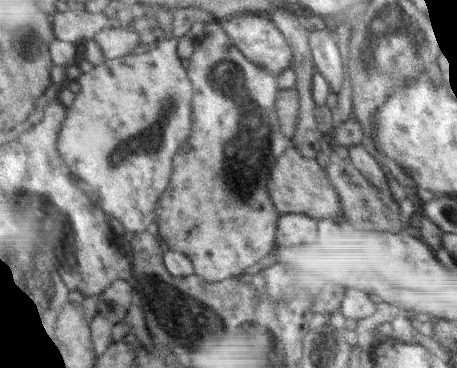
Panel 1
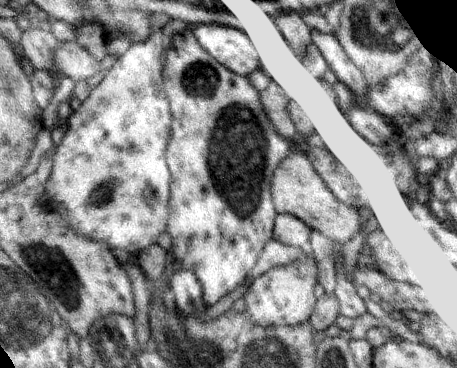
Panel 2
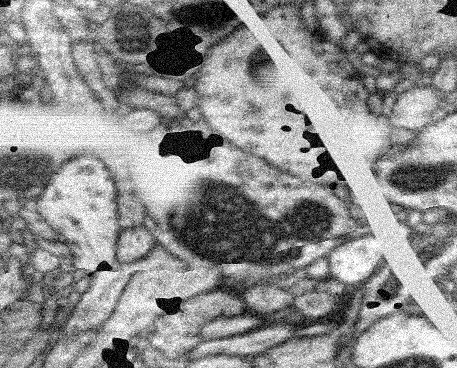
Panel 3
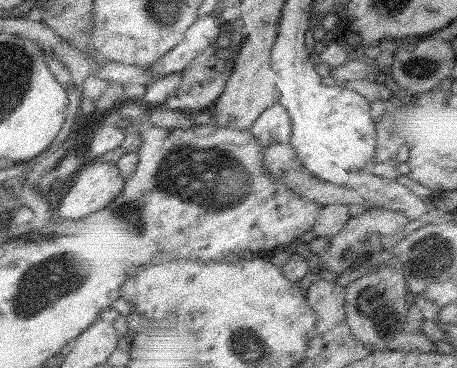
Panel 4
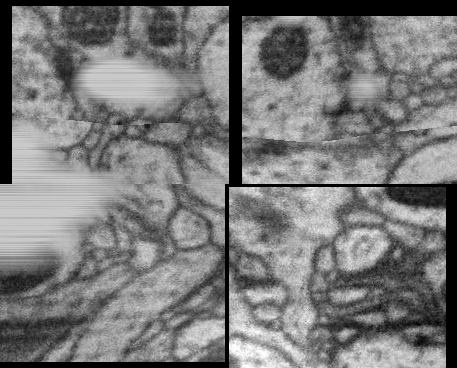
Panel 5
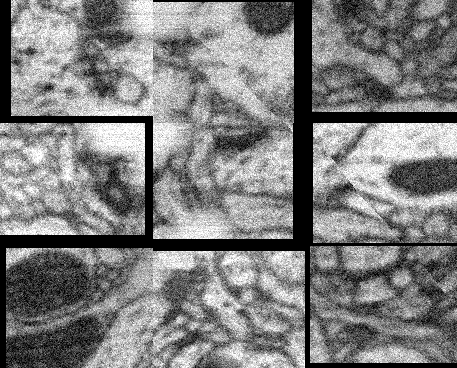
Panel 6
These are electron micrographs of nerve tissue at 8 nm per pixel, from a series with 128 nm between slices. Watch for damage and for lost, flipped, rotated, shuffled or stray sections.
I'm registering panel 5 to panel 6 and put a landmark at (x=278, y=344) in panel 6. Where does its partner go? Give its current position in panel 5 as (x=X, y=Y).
(x=277, y=330)

